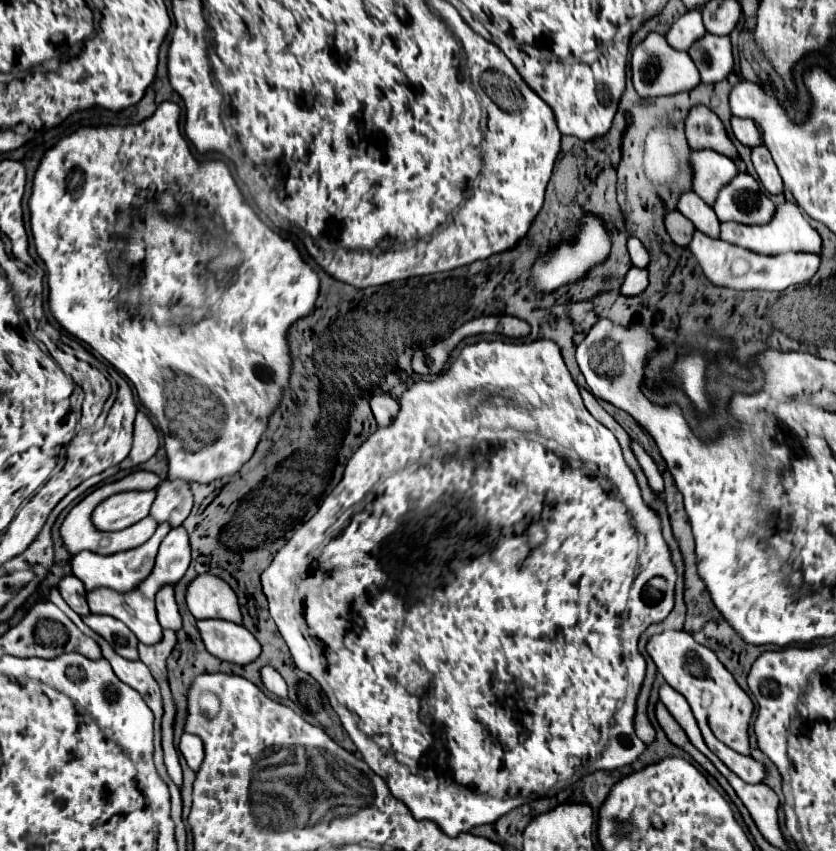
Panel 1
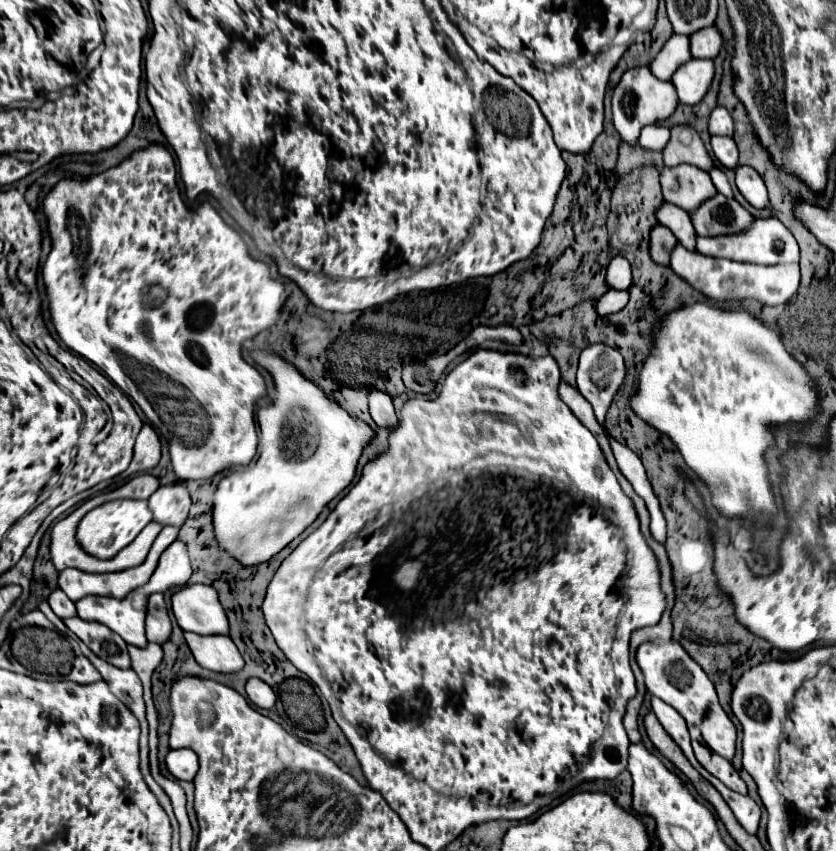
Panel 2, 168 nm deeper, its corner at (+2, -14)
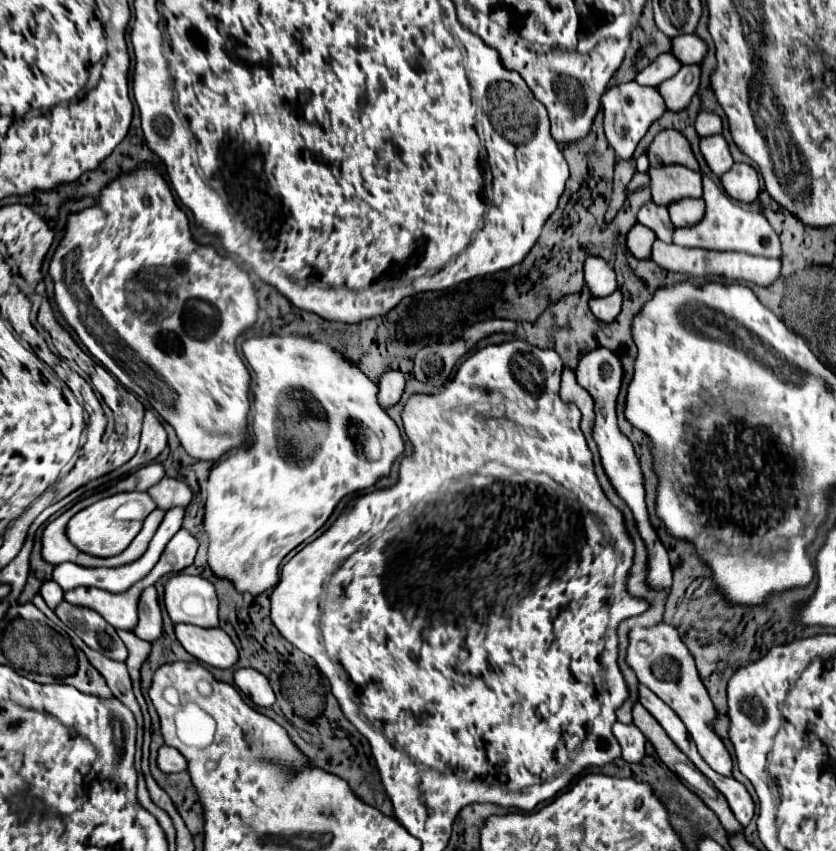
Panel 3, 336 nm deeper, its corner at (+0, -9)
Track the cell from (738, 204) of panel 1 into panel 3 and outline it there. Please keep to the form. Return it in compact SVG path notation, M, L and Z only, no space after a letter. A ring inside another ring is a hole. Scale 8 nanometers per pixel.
M681 199L671 203L669 215L675 227L693 227L703 219L703 199Z

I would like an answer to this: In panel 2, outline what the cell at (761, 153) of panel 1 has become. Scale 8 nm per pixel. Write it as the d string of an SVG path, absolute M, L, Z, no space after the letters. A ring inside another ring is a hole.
M751 166L735 168L735 186L753 208L765 208L767 188L765 188L761 176Z

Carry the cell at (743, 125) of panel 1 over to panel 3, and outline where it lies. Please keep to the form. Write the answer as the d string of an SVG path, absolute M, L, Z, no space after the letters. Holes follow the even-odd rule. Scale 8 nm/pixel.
M709 135L701 139L701 153L715 175L723 175L731 165L733 157L729 153L729 143L723 135Z

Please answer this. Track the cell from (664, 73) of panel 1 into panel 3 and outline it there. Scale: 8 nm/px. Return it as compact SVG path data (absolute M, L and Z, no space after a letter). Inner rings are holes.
M635 81L621 83L621 85L607 89L605 95L601 97L601 105L605 109L605 121L603 123L605 123L607 141L621 159L629 159L633 155L637 143L643 139L649 125L667 111L663 97L659 97L657 87L641 87Z

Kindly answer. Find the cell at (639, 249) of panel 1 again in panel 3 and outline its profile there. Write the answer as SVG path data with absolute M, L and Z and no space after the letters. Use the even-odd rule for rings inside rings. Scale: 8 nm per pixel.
M587 257L585 283L593 297L605 297L617 291L617 273L603 257Z

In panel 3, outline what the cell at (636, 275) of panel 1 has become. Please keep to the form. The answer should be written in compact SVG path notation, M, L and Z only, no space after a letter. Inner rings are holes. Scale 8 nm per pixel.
M615 291L607 297L593 297L589 301L589 307L593 311L593 315L599 319L599 321L605 321L605 323L611 323L619 311L621 311L621 301L623 301L623 295L621 291Z

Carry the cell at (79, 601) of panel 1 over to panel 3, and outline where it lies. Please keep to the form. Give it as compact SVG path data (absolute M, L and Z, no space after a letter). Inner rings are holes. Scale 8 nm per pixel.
M47 581L43 583L41 587L41 597L45 599L45 603L51 607L51 609L57 609L57 605L63 601L63 589L55 583L55 581Z

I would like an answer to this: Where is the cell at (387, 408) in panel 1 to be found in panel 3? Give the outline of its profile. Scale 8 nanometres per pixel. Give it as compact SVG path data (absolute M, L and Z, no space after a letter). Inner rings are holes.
M389 371L389 373L385 373L379 379L379 391L377 391L379 405L383 409L393 407L401 399L403 387L405 387L405 377L403 377L401 371Z

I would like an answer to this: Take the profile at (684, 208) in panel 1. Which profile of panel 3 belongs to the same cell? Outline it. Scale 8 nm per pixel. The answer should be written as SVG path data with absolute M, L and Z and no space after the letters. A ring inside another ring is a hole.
M647 203L637 213L637 221L641 225L653 229L657 239L661 239L665 243L673 243L673 231L675 231L675 227L671 227L671 219L669 219L667 207L661 207L657 203Z

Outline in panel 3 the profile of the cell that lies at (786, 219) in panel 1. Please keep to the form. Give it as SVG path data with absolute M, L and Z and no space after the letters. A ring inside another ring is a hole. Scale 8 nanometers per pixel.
M703 175L703 199L707 203L703 221L699 221L695 227L677 229L673 243L683 247L701 247L717 251L743 251L759 257L781 257L781 239L767 223L767 219L761 213L745 211L735 205L731 197L709 175Z

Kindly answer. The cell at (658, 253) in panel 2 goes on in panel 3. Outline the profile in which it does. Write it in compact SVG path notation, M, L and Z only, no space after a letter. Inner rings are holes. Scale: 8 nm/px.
M635 225L627 235L627 247L637 259L649 259L651 243L655 243L655 233L649 227Z

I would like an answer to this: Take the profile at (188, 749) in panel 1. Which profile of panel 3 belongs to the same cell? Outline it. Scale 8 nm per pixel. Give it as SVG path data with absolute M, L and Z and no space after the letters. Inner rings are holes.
M163 745L159 749L157 765L163 773L183 773L183 771L187 771L187 761L183 759L183 755L169 745Z

